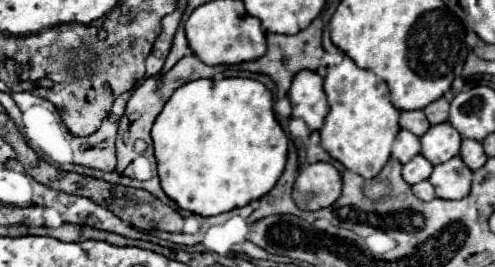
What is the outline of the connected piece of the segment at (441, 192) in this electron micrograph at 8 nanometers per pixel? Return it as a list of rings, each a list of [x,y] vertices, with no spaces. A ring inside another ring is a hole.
[[[453,157],[435,165],[429,183],[435,187],[439,199],[461,199],[471,189],[471,175],[471,169],[461,161],[461,157]]]

